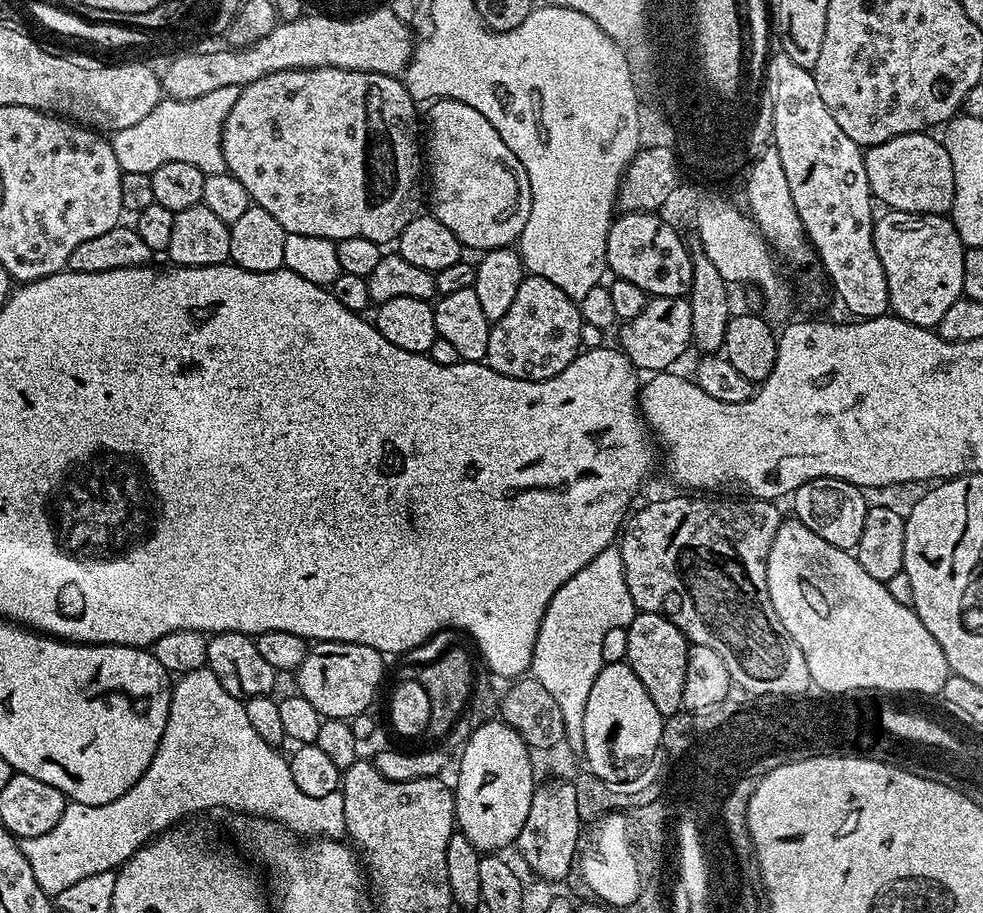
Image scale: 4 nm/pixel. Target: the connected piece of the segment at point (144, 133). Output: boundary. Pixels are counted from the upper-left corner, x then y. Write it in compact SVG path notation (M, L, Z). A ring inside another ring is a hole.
M228 87L211 90L193 100L161 99L140 122L111 133L114 158L118 158L120 171L151 174L166 162L190 162L206 174L225 171L220 135L239 97L235 87Z

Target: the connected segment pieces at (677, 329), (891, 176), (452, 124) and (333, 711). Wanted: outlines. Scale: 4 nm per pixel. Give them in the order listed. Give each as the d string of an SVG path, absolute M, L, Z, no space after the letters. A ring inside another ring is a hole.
M653 295L648 304L633 320L627 321L620 332L620 341L618 347L628 361L631 362L637 370L648 371L648 374L663 372L673 367L672 363L683 354L692 344L692 322L690 316L690 302L683 296L664 297Z
M926 132L896 135L865 151L864 165L872 195L891 211L945 215L952 209L954 172L949 152Z
M434 100L429 108L432 109L428 112L428 136L426 132L426 172L432 175L431 215L436 216L465 249L487 250L515 245L530 218L532 205L530 178L526 178L522 162L514 158L514 150L502 142L498 130L494 130L474 106L457 100Z
M321 640L308 649L306 658L295 669L295 691L318 710L324 720L351 721L353 716L369 711L376 700L376 691L384 680L385 653L365 644Z

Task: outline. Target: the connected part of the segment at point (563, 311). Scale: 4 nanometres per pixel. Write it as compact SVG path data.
M525 275L524 281L518 286L518 294L514 294L514 303L510 306L510 310L506 310L506 314L502 314L502 318L494 321L488 329L486 363L498 374L506 374L510 378L549 380L562 374L562 370L566 370L566 366L570 366L572 359L581 351L581 327L577 301L570 299L562 290L558 290L554 282L541 276Z

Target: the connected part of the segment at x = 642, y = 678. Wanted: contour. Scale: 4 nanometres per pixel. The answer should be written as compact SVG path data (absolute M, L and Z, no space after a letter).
M637 611L636 617L628 623L626 634L626 663L638 674L638 682L646 686L646 694L654 702L658 714L670 717L684 708L682 702L682 685L686 682L686 658L689 643L663 614Z

